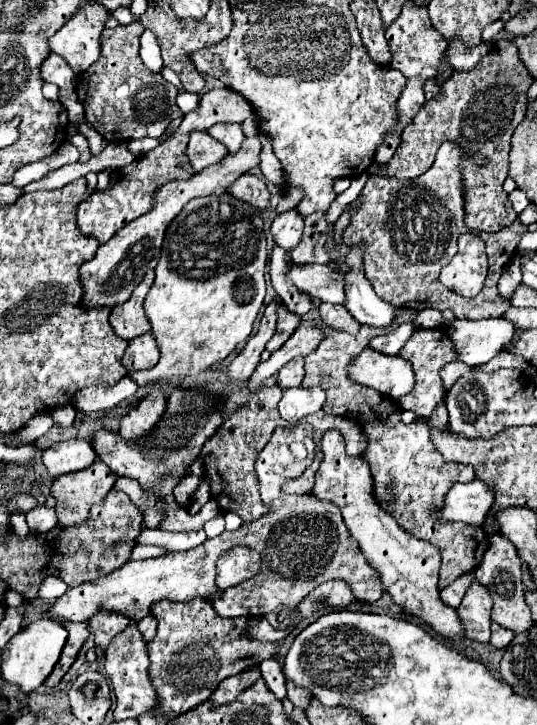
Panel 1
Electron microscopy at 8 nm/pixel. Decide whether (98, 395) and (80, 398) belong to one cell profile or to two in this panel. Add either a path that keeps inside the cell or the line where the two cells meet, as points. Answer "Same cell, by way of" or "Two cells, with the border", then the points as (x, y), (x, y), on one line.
Same cell, by way of (91, 403)

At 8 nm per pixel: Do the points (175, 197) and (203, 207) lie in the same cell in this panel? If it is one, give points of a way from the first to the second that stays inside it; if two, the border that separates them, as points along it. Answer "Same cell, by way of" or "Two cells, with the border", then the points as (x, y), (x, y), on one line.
Two cells, with the border (155, 271), (160, 259), (166, 230), (174, 221), (174, 218), (177, 218), (178, 214), (182, 212), (184, 206), (197, 197), (227, 193)

